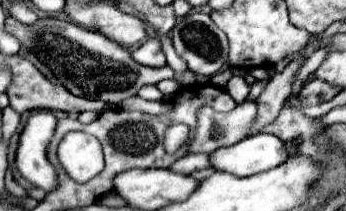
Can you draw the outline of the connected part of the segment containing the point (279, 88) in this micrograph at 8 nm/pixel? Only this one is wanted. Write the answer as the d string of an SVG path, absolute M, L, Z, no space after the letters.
M299 56L297 60L291 60L289 66L287 66L283 72L275 74L275 76L267 82L265 90L263 90L261 96L257 98L257 116L255 116L255 120L253 120L251 134L257 134L261 128L265 128L267 124L271 124L271 122L277 120L277 116L279 116L285 100L287 100L289 94L291 94L291 82L293 82L293 78L295 78L295 72L297 72L299 66L305 62L305 58L307 58L307 56Z

